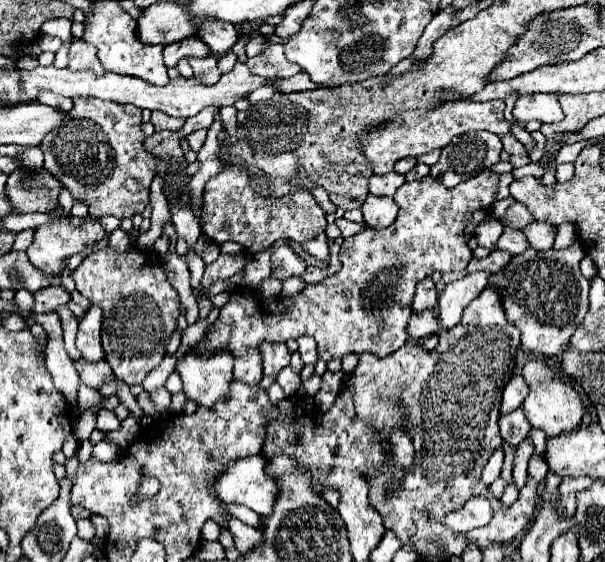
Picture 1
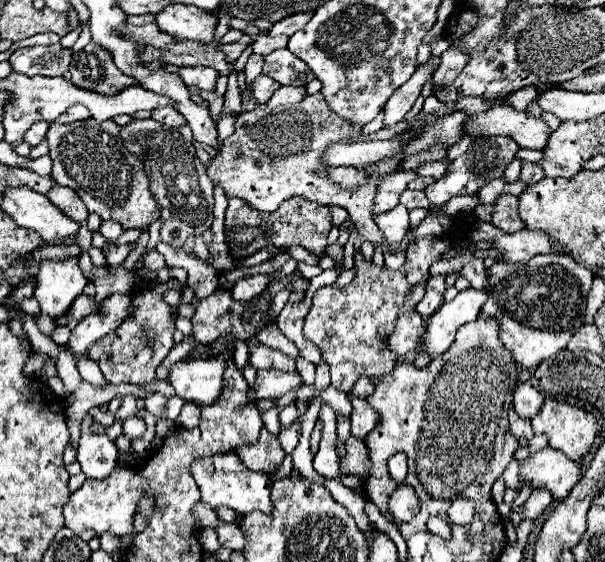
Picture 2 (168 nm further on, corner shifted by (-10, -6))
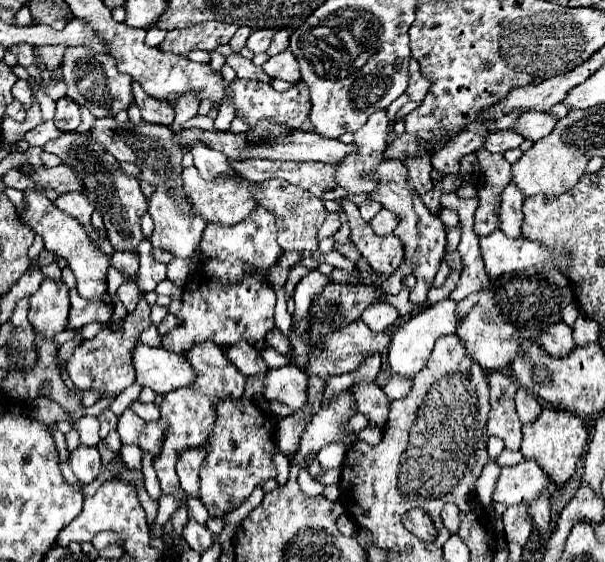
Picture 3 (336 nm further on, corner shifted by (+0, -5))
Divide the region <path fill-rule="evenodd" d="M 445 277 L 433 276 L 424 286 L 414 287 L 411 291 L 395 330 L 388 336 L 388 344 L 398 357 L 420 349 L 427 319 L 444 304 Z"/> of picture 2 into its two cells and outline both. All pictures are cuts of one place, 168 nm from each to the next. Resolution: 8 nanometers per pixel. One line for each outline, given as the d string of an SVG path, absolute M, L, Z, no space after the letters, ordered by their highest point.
M437 275L431 277L423 286L425 293L423 298L416 304L414 310L423 316L423 319L428 319L433 316L433 313L444 304L444 294L446 290L445 275Z
M423 286L414 287L397 319L395 330L388 336L388 344L391 350L398 354L398 357L417 351L422 345L427 320L423 319L414 307L423 298L424 293Z

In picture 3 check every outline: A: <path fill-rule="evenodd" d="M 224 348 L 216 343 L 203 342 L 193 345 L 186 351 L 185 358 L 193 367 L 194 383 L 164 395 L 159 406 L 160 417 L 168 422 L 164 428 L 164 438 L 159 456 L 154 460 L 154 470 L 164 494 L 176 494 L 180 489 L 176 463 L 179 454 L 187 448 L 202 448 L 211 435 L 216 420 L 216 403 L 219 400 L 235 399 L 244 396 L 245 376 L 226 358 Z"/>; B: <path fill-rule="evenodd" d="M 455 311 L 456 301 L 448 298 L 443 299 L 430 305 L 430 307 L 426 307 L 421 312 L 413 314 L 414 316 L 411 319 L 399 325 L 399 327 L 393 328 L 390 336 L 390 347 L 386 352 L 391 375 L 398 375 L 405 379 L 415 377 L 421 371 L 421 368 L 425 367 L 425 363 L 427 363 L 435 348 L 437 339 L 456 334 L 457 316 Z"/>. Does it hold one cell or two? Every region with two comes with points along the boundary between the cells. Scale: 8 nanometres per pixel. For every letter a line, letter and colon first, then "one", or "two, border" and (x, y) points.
A: one
B: one

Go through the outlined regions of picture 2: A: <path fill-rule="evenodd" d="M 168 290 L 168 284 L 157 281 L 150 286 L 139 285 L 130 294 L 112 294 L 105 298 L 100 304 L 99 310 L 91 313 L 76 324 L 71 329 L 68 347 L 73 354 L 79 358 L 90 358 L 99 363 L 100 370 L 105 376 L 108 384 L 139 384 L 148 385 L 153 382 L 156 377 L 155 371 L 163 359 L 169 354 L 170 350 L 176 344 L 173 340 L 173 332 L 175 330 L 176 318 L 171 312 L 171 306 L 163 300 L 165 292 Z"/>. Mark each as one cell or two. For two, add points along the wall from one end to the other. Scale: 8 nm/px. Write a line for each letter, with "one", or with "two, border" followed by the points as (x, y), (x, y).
A: two, border (130, 294), (131, 306), (129, 313), (113, 332), (100, 338), (88, 350), (88, 357)

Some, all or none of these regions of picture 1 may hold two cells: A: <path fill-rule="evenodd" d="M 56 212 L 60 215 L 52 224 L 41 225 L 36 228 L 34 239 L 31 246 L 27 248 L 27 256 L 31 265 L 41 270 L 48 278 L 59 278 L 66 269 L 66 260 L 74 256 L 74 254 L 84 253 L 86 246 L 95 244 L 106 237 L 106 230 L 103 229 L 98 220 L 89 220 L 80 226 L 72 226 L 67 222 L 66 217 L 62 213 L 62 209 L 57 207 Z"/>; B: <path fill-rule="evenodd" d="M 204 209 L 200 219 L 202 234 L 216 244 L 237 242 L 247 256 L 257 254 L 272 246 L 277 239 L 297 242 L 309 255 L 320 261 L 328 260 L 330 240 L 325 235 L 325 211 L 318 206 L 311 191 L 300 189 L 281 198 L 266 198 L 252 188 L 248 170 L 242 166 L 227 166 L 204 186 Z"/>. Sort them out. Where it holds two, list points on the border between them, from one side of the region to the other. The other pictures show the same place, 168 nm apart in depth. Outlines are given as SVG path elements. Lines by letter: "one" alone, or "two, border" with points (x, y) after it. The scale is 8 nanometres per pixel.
A: one
B: one

